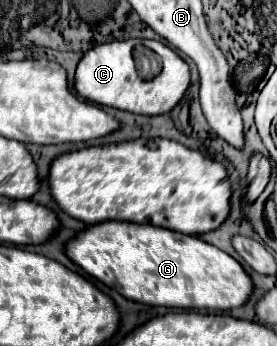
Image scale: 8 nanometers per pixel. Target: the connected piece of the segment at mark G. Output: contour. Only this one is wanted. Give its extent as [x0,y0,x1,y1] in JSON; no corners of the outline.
[66,221,254,311]

